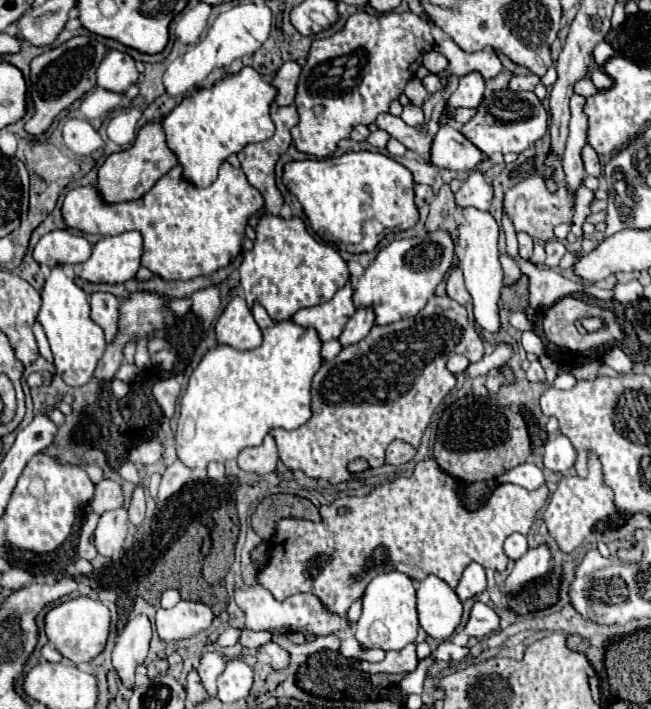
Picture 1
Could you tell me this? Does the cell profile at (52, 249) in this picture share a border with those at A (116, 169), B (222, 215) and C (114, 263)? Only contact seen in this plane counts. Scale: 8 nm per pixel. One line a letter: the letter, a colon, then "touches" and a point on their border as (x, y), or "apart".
A: apart
B: touches (75, 230)
C: touches (84, 260)

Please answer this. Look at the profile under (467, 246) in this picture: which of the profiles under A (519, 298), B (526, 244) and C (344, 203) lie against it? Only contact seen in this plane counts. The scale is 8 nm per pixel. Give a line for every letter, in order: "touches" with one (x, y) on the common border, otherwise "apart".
A: touches (500, 299)
B: apart
C: apart

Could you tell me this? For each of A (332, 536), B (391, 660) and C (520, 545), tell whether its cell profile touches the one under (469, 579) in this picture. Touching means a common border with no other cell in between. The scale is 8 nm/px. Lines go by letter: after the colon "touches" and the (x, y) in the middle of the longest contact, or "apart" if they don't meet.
A: touches (465, 569)
B: apart
C: apart

